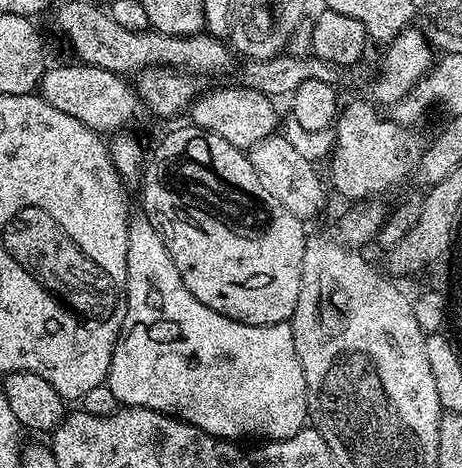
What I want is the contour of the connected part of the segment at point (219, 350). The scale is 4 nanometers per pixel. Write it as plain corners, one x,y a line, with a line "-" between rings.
144,213
134,214
129,221
129,233
127,235
127,313
121,326
121,336
117,339
111,357
107,386
111,389
111,393
115,393
118,404
125,407
142,407
152,411
162,411
163,414
171,415
174,419
181,419
184,423
190,423
199,429
203,429
208,435
214,435
217,439
228,439
230,441
290,439
295,437
295,433
305,430
309,419
307,385
303,377
303,365
299,365
299,353
295,353
295,337
292,326
289,323
276,323
273,327
256,327
228,319
211,309
207,309
207,305
203,305
203,301
199,301
199,297
195,297
191,293
191,289
187,289
187,285
183,285
183,277
179,277
179,269
175,269
175,261
171,261
171,253
167,253
167,245
163,241
163,237
158,233
157,226

